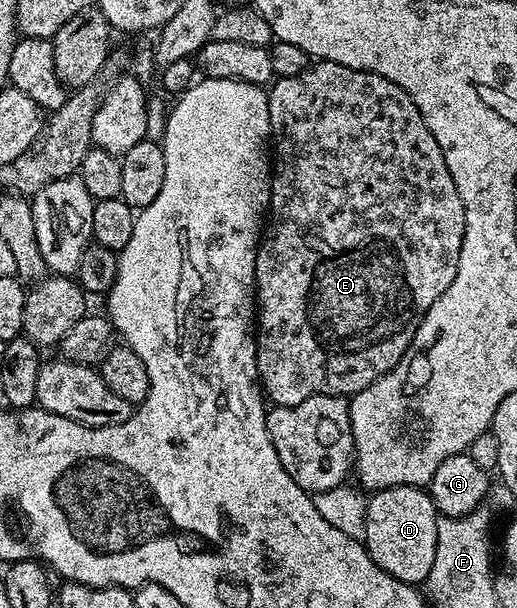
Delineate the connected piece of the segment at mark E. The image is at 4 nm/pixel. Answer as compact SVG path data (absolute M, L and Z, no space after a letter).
M317 60L299 74L274 79L267 95L271 179L267 184L267 223L255 258L257 378L264 395L274 405L295 406L312 396L351 398L396 366L427 310L431 310L443 290L455 282L455 274L459 270L459 250L463 246L465 233L465 203L463 198L459 198L455 178L451 178L451 170L447 170L447 162L439 142L435 142L435 134L427 130L423 114L419 114L415 102L411 102L411 98L402 88L395 86L395 82L374 72L355 70L330 60Z

